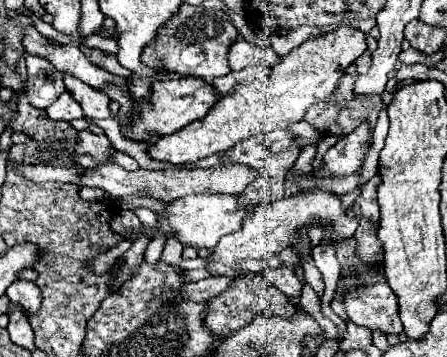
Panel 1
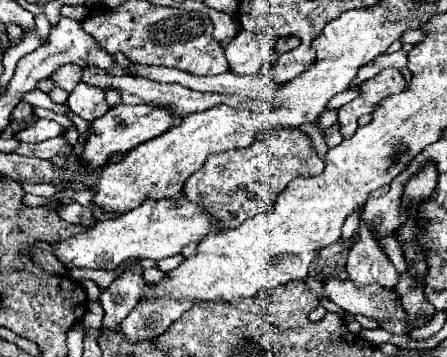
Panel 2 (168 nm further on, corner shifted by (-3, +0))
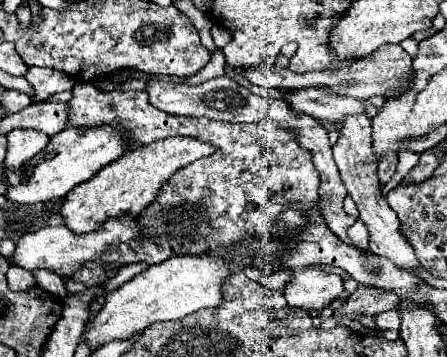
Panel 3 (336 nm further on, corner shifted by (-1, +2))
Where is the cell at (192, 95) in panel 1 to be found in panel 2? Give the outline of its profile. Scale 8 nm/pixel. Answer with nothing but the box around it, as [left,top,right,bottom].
[78,104,174,172]

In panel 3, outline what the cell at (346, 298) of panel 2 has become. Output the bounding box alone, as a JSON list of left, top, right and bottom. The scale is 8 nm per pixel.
[284,268,344,312]

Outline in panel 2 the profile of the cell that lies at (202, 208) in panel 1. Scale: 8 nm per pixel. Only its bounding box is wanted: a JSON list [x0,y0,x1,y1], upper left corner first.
[54,198,216,270]

